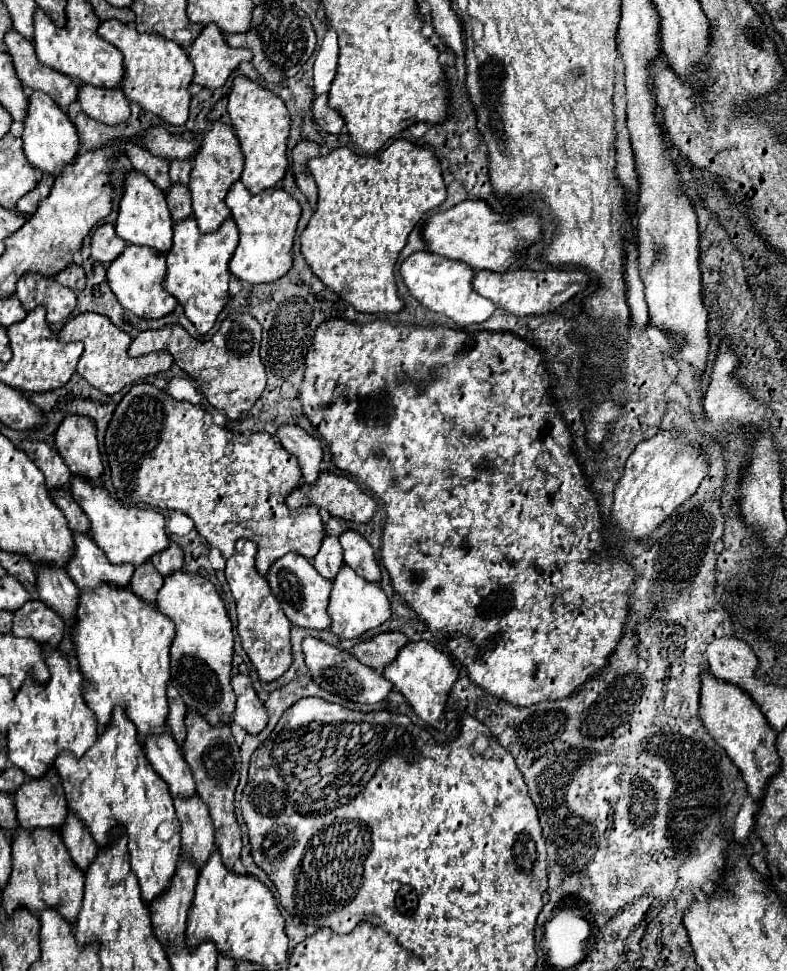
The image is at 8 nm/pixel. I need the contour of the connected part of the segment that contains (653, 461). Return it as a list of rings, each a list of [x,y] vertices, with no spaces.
[[[659,431],[655,437],[637,445],[625,465],[625,473],[615,487],[615,503],[611,519],[633,539],[645,539],[655,531],[687,497],[695,493],[705,479],[709,461],[699,445],[691,443],[683,433]]]

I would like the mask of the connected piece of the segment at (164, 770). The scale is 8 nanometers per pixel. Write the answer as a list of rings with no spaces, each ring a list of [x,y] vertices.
[[[165,731],[159,737],[147,737],[145,755],[157,771],[157,775],[169,785],[171,797],[195,795],[195,781],[191,769],[169,731]]]

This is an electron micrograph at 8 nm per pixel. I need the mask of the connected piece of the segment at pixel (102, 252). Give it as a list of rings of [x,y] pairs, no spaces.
[[[105,223],[105,225],[95,229],[93,239],[91,239],[91,255],[99,263],[115,261],[123,253],[125,247],[127,247],[127,243],[121,237],[117,237],[111,223]]]

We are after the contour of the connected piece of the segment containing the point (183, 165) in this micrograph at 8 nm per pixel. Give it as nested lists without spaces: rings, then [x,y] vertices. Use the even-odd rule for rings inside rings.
[[[179,159],[171,161],[171,171],[169,171],[169,175],[171,175],[171,181],[173,181],[173,183],[187,185],[187,183],[189,183],[191,165],[193,165],[193,161],[179,161]]]

